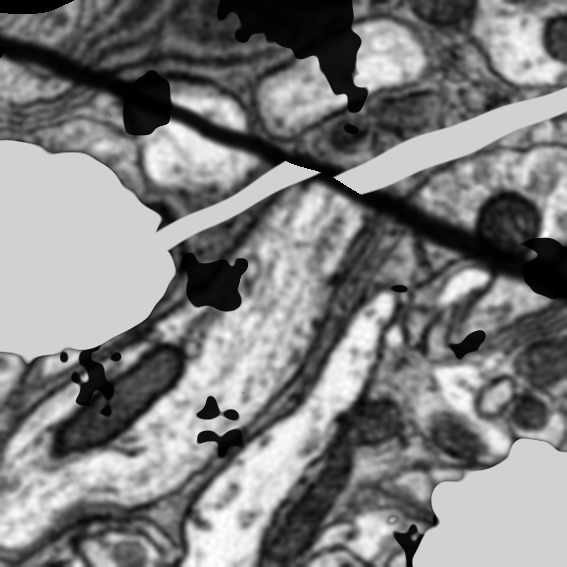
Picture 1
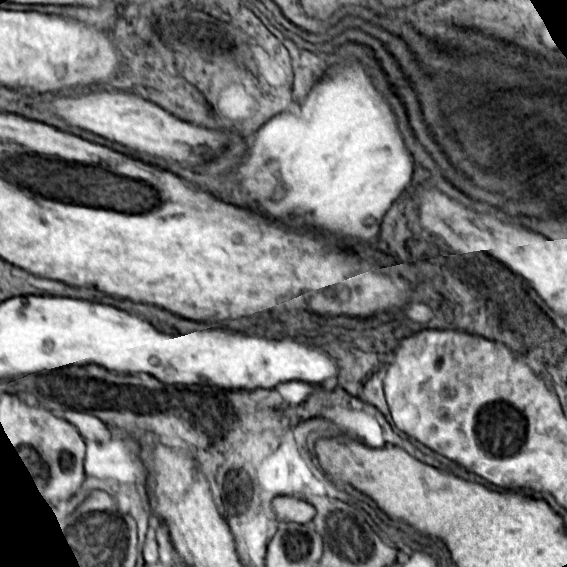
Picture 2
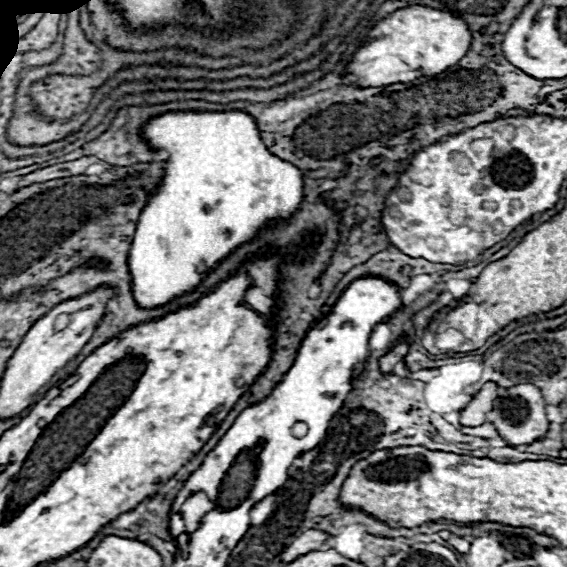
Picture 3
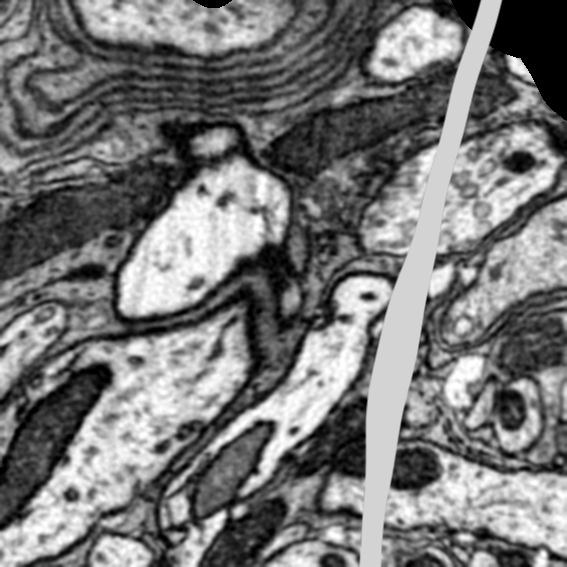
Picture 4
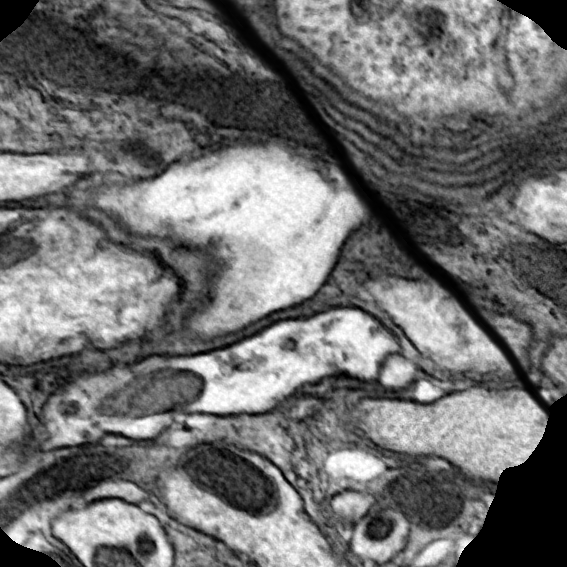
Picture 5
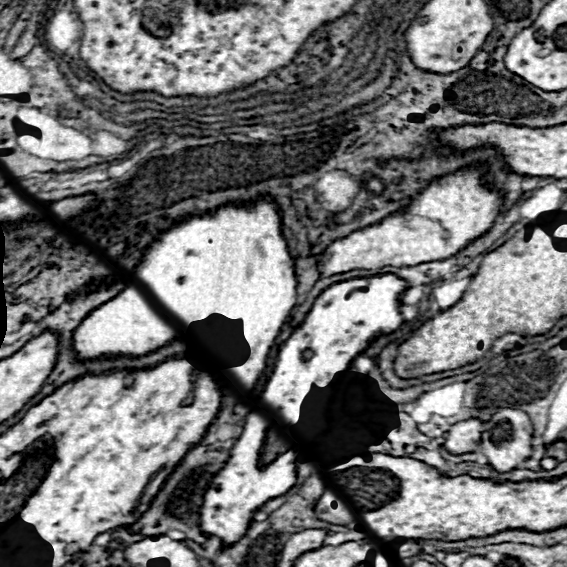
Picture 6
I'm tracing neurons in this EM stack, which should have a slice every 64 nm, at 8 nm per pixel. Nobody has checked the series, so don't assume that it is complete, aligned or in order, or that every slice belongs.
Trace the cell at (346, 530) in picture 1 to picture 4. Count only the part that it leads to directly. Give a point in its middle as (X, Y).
(295, 533)

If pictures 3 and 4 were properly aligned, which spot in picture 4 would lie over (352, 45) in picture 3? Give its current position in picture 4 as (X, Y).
(350, 45)

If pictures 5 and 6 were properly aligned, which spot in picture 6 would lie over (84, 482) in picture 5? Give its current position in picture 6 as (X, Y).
(272, 560)

